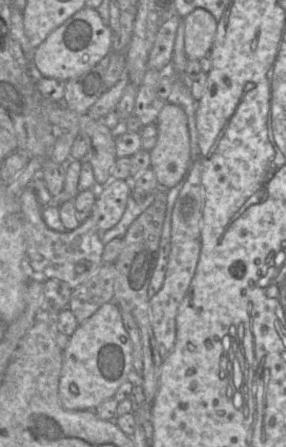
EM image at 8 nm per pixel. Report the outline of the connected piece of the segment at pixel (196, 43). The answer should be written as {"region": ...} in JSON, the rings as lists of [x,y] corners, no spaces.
{"region":[[[197,8],[184,17],[184,50],[187,59],[201,59],[210,54],[218,21],[213,15]]]}

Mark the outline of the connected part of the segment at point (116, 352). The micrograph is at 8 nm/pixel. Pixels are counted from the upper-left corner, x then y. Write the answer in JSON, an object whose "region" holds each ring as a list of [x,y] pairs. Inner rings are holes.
{"region":[[[114,302],[103,304],[91,317],[80,323],[69,336],[63,351],[59,398],[69,410],[93,410],[113,398],[126,381],[133,382],[133,346]]]}

